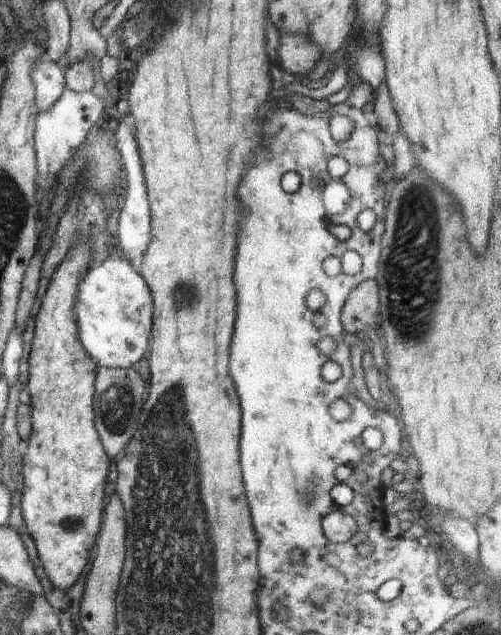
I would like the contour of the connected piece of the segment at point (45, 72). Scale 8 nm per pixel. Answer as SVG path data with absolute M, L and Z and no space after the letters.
M41 59L31 72L35 86L34 100L39 112L48 112L66 90L63 68Z

